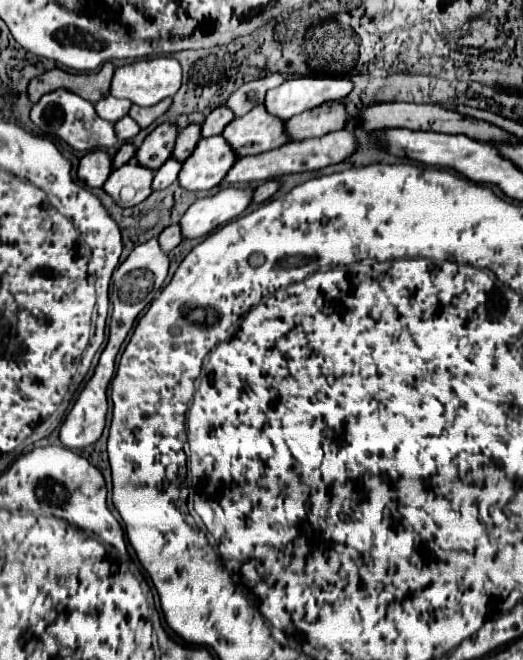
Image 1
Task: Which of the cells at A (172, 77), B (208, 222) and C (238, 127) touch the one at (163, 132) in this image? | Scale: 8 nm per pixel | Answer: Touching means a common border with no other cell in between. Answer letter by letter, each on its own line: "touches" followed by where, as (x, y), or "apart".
A: apart
B: apart
C: apart

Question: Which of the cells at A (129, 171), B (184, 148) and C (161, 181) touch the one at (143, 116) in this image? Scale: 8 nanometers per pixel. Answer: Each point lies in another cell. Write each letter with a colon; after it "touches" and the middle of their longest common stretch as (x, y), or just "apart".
A: apart
B: apart
C: apart

